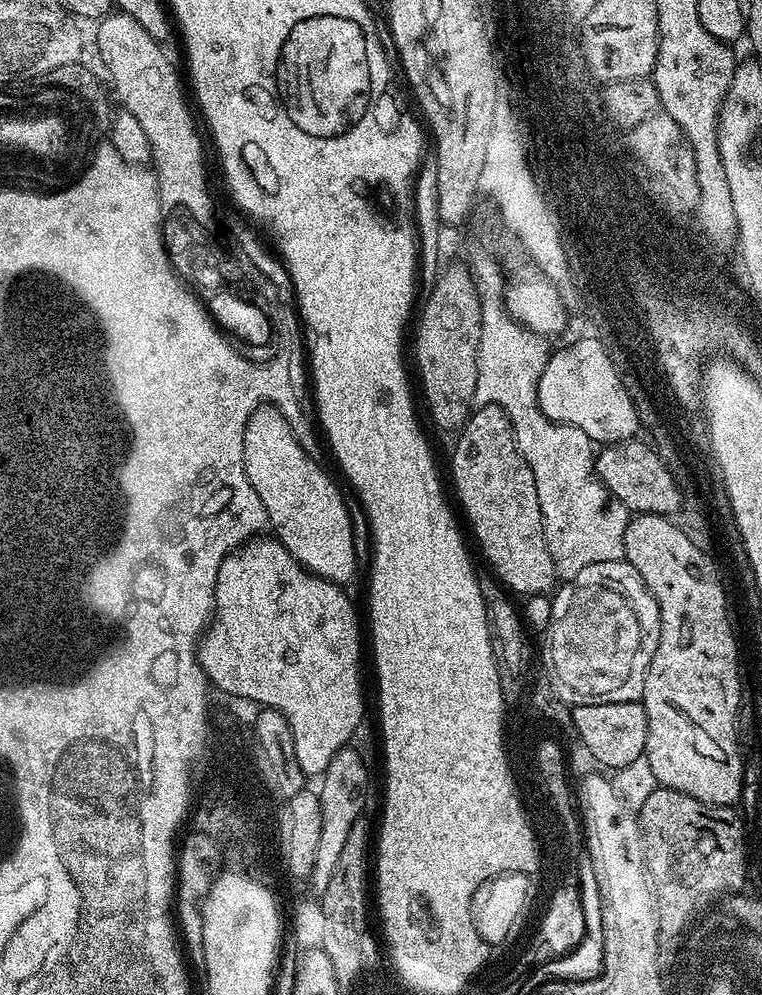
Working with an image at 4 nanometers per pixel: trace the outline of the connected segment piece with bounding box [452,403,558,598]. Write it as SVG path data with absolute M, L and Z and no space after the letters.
M481 403L479 407L459 429L460 437L452 452L452 484L456 487L456 496L497 578L506 587L521 592L524 598L551 593L558 577L550 550L546 550L544 519L538 506L534 474L518 450L506 410L497 404Z

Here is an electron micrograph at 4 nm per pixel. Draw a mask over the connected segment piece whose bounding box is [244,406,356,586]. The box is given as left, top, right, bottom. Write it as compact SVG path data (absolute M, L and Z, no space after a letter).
M258 406L246 422L244 431L244 469L248 484L254 486L256 498L262 502L275 539L295 558L300 565L332 584L347 585L347 580L356 572L356 536L352 533L352 516L344 505L340 488L311 460L309 449L303 448L292 433L286 418L275 406Z

